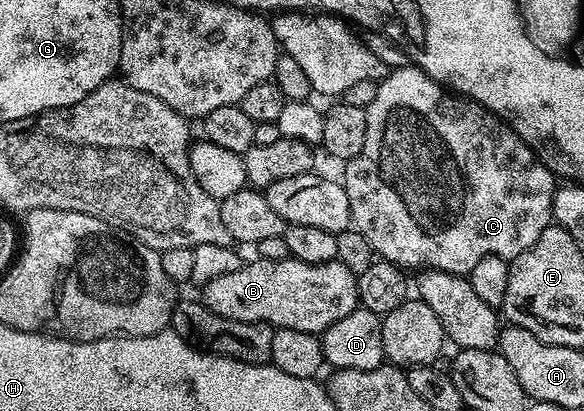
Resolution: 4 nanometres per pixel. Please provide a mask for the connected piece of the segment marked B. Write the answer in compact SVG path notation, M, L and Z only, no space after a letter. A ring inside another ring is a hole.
M292 257L283 261L254 258L252 262L242 262L235 273L215 277L200 292L200 302L207 310L231 321L268 323L274 329L299 329L317 335L359 305L357 275L338 258L326 263L308 263Z

